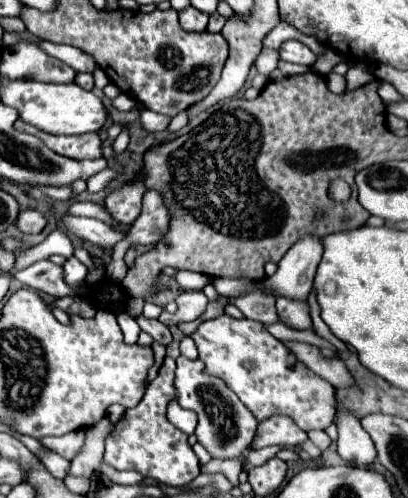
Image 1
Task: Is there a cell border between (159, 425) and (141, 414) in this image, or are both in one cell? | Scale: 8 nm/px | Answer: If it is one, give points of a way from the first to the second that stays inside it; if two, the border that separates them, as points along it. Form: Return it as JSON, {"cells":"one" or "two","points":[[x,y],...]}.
{"cells":"one","points":[[153,418]]}

